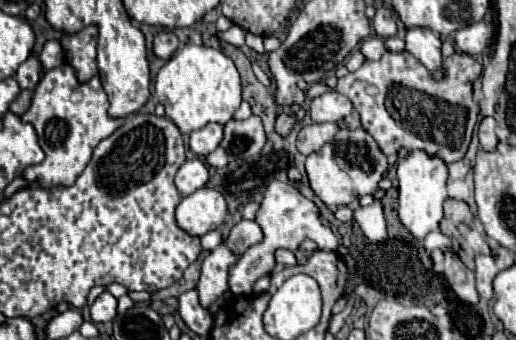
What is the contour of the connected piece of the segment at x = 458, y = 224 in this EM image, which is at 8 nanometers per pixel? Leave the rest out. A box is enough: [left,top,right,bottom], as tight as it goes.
[440,198,490,270]

